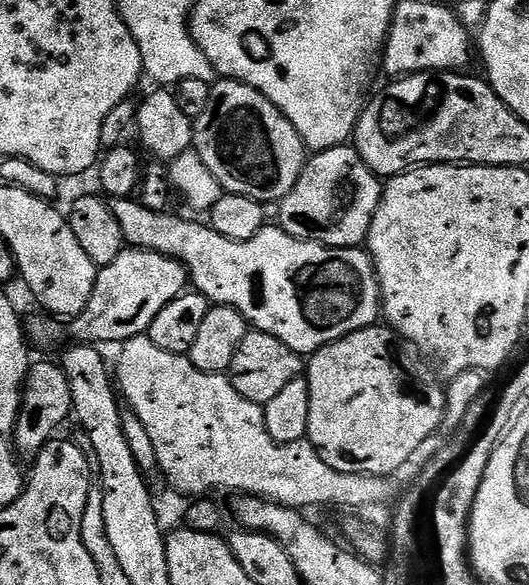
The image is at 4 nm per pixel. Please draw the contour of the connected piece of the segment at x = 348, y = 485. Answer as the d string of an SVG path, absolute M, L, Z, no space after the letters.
M143 334L126 340L120 345L118 356L118 368L116 364L116 388L120 393L121 399L128 403L129 411L136 414L136 418L140 418L140 422L144 422L144 430L148 430L148 435L152 437L152 447L156 450L156 458L158 459L158 472L166 475L166 480L178 492L187 492L190 498L198 498L203 494L210 494L213 488L227 488L230 494L245 494L247 496L263 496L265 500L271 500L277 504L282 504L286 508L296 508L299 510L307 510L306 508L314 508L317 504L339 504L342 508L366 508L369 504L378 504L381 500L386 500L390 496L391 481L384 476L365 476L364 474L344 474L340 470L332 470L332 466L328 466L328 462L324 462L324 458L318 453L317 448L306 440L297 440L295 444L278 444L272 438L272 434L268 434L268 426L264 422L263 405L256 402L248 402L248 398L244 398L244 394L236 391L236 386L232 386L229 375L219 374L216 372L201 372L192 366L189 355L177 356L176 354L168 354L168 350L160 350L160 346L156 346L156 342L150 340L149 335Z

